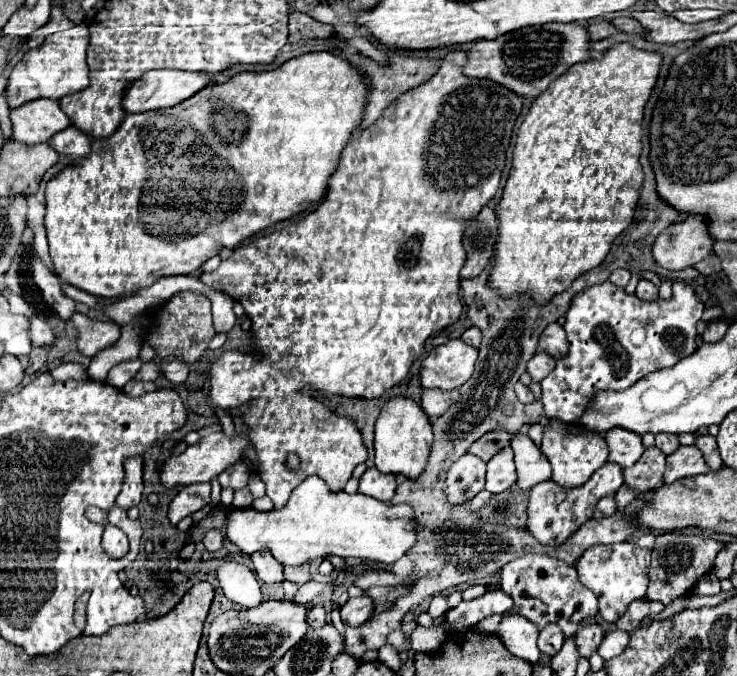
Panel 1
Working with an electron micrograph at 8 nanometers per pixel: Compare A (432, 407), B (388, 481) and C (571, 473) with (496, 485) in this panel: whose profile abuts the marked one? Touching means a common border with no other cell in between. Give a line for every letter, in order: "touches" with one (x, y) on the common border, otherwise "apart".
A: apart
B: apart
C: apart

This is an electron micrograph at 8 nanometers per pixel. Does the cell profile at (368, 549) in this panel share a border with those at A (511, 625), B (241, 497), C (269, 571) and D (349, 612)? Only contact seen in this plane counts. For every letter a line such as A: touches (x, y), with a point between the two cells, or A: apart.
A: apart
B: touches (241, 508)
C: touches (270, 554)
D: apart

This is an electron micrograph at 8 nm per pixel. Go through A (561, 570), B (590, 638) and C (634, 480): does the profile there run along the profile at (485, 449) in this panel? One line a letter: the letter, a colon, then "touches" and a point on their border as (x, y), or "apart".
A: apart
B: apart
C: apart

